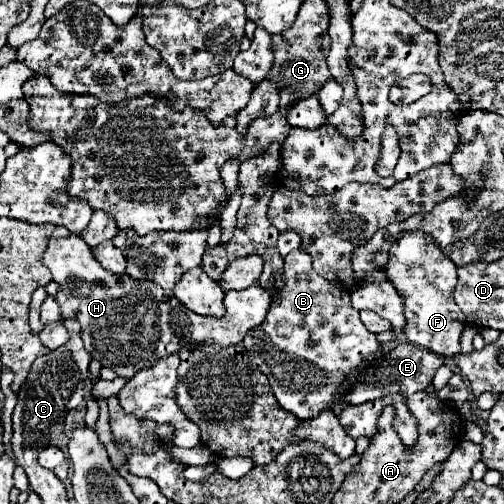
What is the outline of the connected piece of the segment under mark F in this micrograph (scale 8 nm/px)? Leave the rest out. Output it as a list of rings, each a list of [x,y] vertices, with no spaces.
[[[406,232],[400,236],[400,240],[392,246],[388,260],[388,280],[406,298],[406,338],[436,354],[458,354],[460,334],[466,328],[466,318],[454,302],[458,268],[438,250],[434,240],[420,232]]]

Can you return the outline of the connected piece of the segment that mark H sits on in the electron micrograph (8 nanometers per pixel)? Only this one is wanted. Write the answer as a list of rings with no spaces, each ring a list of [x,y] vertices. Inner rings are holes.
[[[68,228],[54,230],[42,262],[50,268],[52,280],[60,286],[56,302],[60,304],[62,320],[78,320],[86,352],[126,380],[144,368],[152,368],[158,360],[178,354],[182,348],[240,344],[244,334],[264,320],[272,298],[270,292],[260,286],[230,290],[224,296],[226,314],[222,318],[194,314],[180,304],[172,292],[158,288],[154,282],[134,280],[132,276],[112,274],[102,268],[92,256],[90,246]]]

